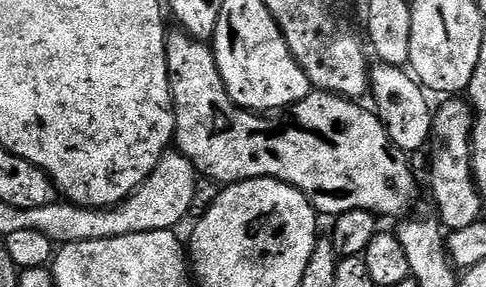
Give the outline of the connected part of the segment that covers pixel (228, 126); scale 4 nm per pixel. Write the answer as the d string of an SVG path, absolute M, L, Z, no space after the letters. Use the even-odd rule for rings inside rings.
M182 30L172 31L167 37L167 69L175 103L173 144L177 151L189 158L189 162L193 162L200 177L226 186L268 176L293 186L311 203L316 213L328 218L353 210L365 210L377 218L403 218L410 213L407 211L415 204L415 176L407 165L408 157L391 141L387 128L370 107L362 108L362 103L345 96L313 90L301 98L301 102L278 114L256 114L241 109L227 97L227 87L223 85L214 51L204 41L193 40Z

